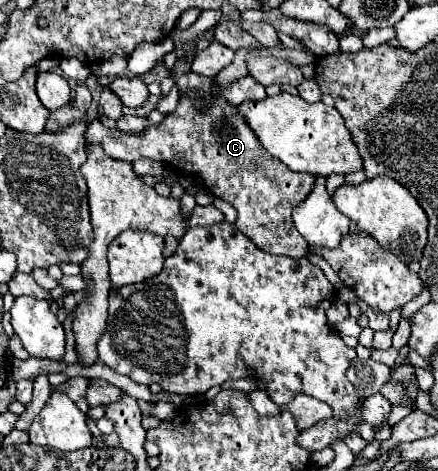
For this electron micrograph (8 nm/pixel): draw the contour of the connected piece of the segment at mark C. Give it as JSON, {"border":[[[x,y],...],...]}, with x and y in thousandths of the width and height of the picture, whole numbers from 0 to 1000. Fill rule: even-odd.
{"border":[[[500,191],[482,195],[473,229],[459,229],[454,200],[418,204],[404,229],[381,242],[372,259],[340,263],[326,280],[272,280],[267,272],[235,268],[231,255],[217,251],[194,285],[194,297],[231,301],[240,323],[267,340],[308,344],[326,331],[368,340],[404,374],[450,374],[477,412],[537,437],[537,480],[568,501],[587,527],[664,548],[701,544],[705,518],[669,480],[664,450],[710,412],[724,378],[710,369],[664,365],[646,344],[619,335],[546,229],[523,221]]]}

